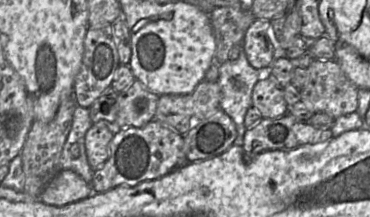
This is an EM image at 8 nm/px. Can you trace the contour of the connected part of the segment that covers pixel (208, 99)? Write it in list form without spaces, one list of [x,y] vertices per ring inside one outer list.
[[[203,80],[191,94],[159,96],[153,121],[162,122],[185,135],[209,115],[221,109],[221,87]]]

